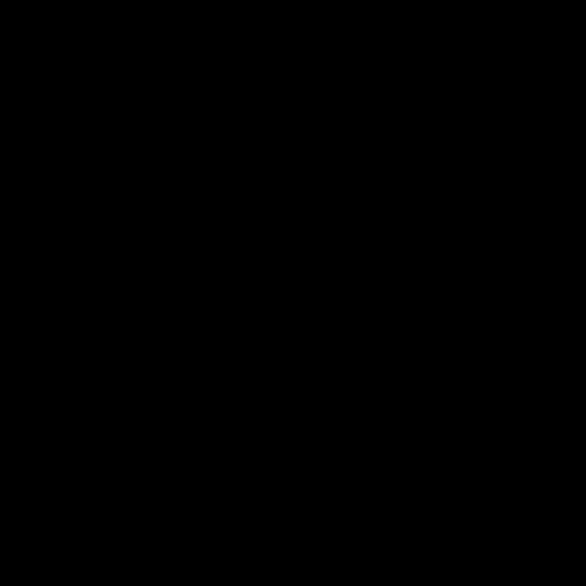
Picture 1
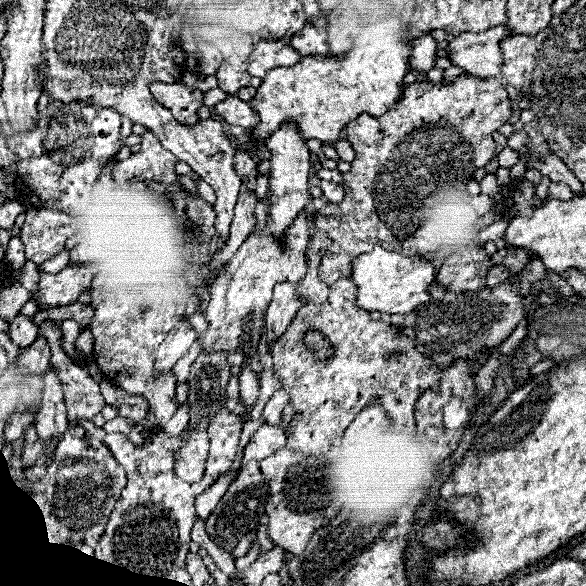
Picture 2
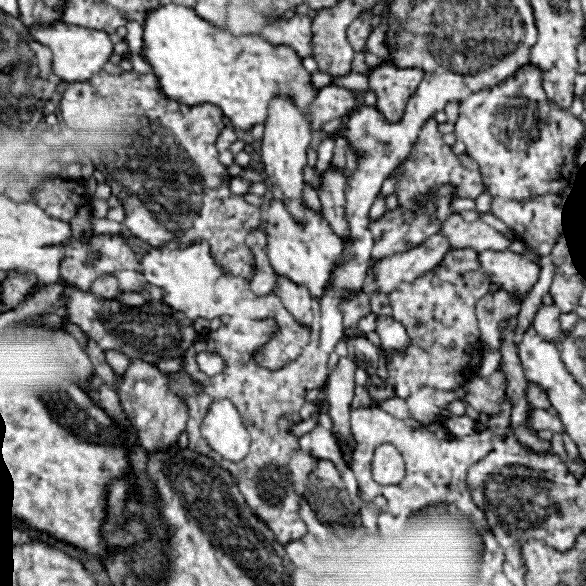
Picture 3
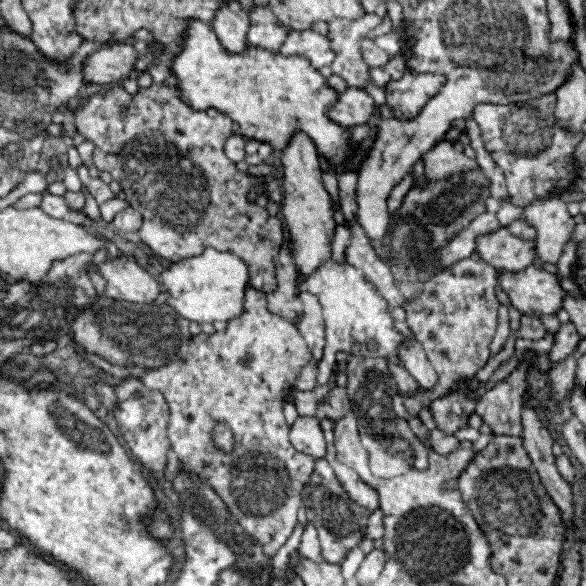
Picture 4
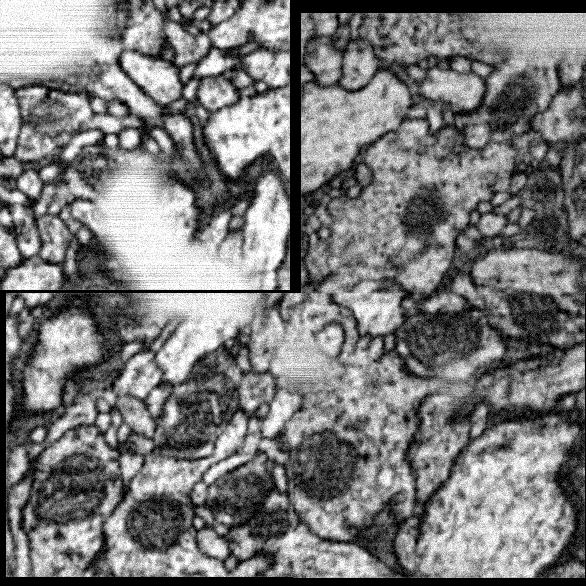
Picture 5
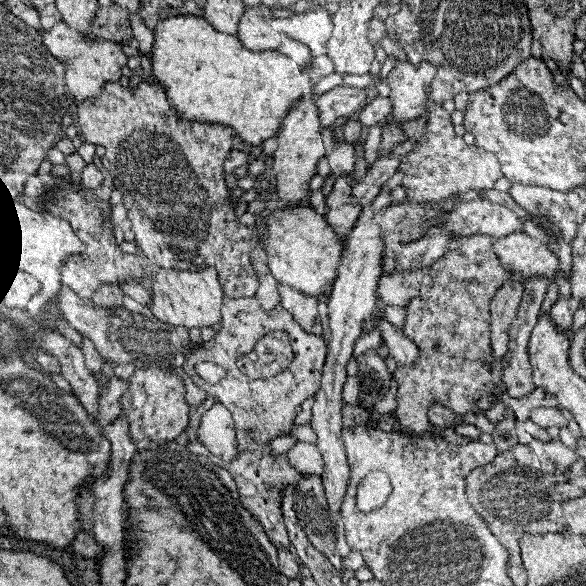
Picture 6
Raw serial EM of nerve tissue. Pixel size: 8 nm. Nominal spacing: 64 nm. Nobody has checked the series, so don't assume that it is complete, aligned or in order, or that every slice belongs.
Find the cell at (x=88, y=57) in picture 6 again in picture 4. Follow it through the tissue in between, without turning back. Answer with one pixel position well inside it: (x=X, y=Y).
(x=118, y=62)

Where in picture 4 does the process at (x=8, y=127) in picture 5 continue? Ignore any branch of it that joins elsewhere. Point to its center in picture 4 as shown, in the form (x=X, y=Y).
(x=573, y=98)

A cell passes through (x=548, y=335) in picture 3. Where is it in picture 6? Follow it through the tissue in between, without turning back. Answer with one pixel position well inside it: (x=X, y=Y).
(x=564, y=313)

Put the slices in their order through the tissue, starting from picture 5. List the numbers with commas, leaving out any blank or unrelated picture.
5, 4, 2, 3, 6

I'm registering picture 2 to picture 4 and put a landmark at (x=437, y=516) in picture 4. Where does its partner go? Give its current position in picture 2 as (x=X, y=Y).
(x=142, y=516)

